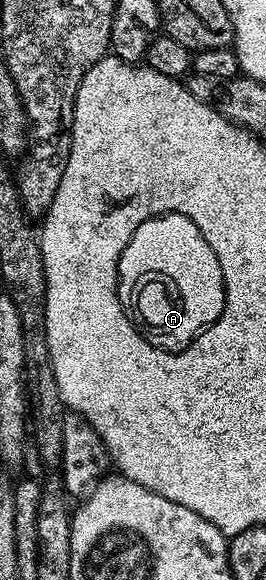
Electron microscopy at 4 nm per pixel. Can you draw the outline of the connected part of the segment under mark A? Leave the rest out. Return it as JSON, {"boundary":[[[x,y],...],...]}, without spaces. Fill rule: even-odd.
{"boundary":[[[181,214],[148,218],[130,236],[116,266],[120,302],[144,339],[159,350],[186,349],[224,311],[222,264],[198,224]]]}

